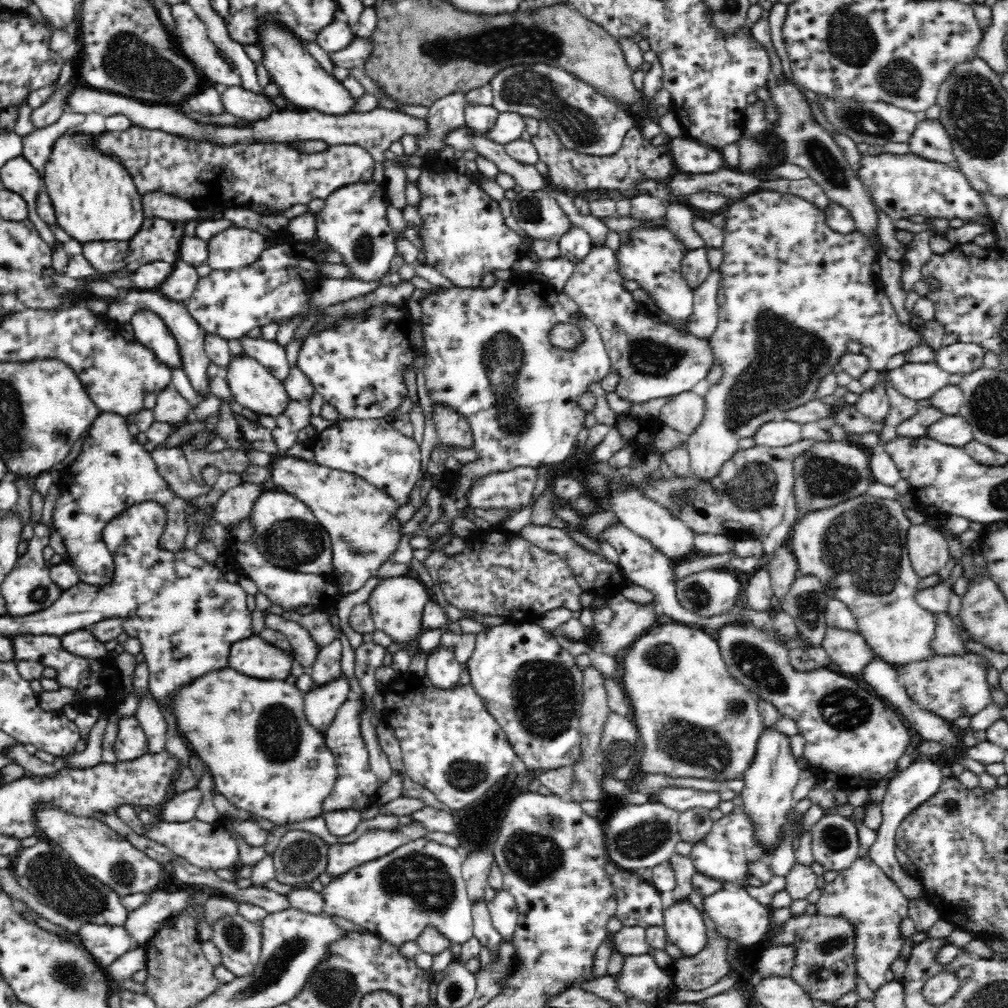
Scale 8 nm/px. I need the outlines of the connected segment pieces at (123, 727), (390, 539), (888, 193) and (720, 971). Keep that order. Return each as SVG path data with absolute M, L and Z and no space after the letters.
M134 715L119 719L113 749L118 762L137 760L149 752L147 736Z
M284 454L272 458L270 467L270 480L274 486L282 486L284 492L299 498L328 532L332 543L333 568L340 572L336 583L339 593L346 595L362 588L366 580L388 561L404 535L399 531L402 523L394 516L400 508L399 504L361 476L334 470L317 462Z
M863 154L860 160L858 179L871 192L871 196L893 220L908 219L911 216L923 216L927 219L959 218L974 219L986 216L990 219L988 207L984 205L977 190L972 189L968 179L954 164L942 165L928 161L916 154L894 155Z
M692 890L687 900L700 910L702 919L706 923L706 936L709 939L702 952L696 956L680 957L673 963L671 970L675 986L679 990L700 992L716 984L726 974L732 973L726 959L729 938L717 931L716 925L704 910L703 897Z

